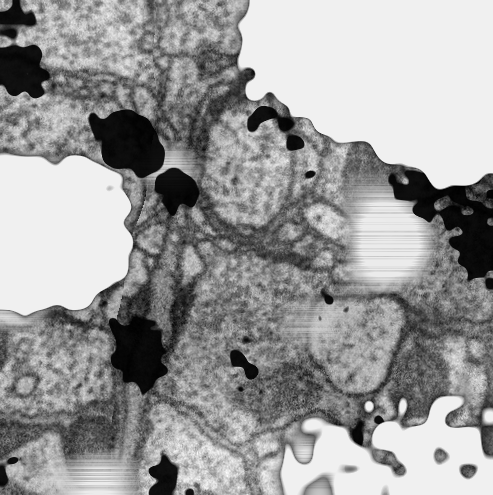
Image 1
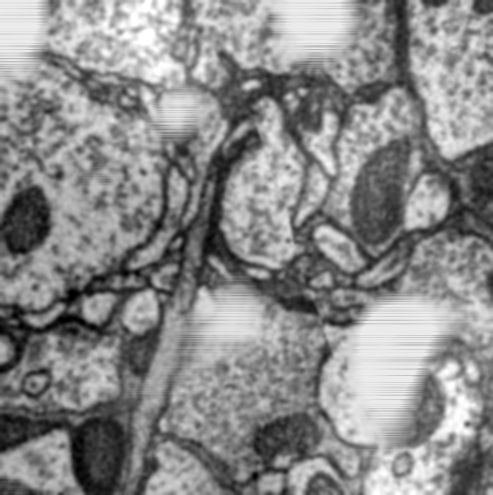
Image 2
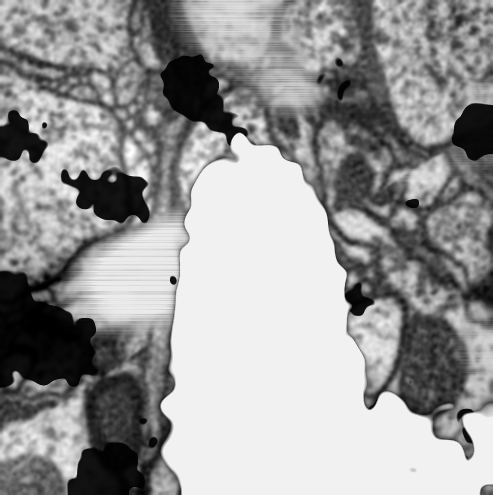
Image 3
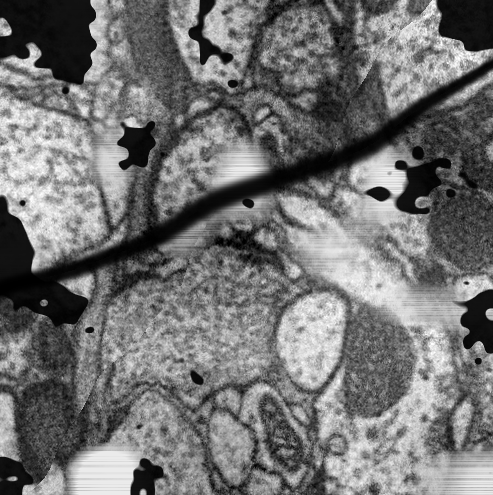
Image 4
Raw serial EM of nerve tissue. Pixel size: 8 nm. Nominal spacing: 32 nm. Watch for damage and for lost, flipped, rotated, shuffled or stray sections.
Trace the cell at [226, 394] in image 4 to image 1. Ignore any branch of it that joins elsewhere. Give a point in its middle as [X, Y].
[270, 443]

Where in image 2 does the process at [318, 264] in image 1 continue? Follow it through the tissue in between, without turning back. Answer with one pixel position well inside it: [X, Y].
[325, 281]

